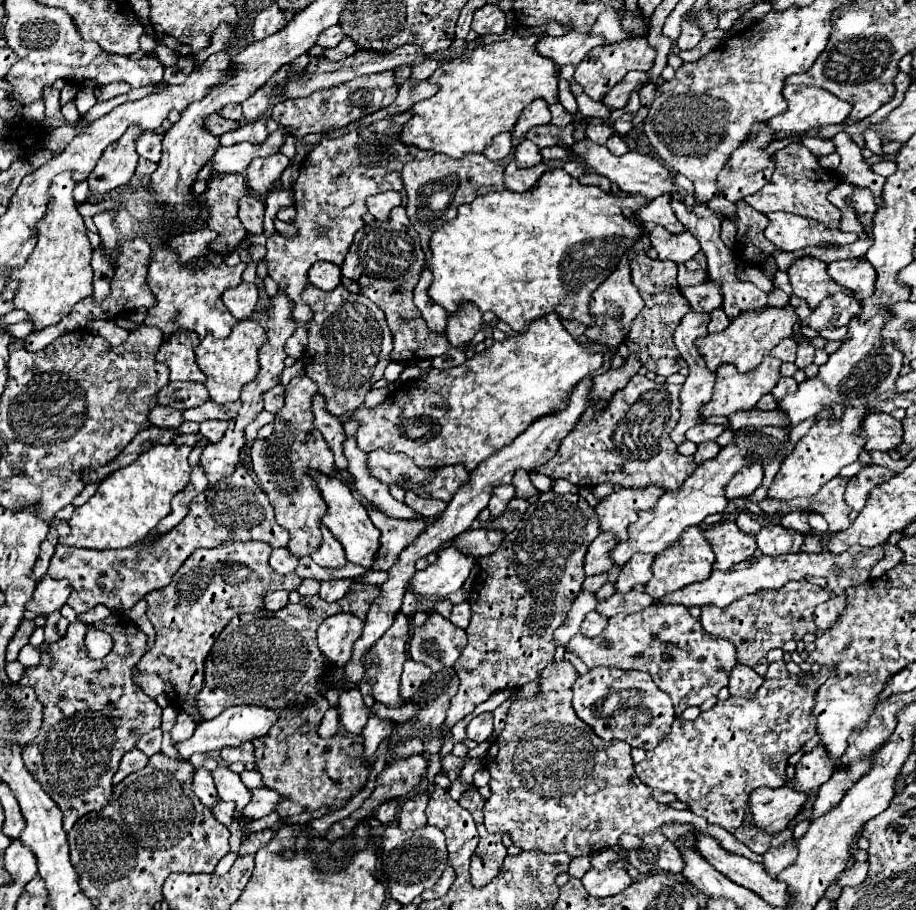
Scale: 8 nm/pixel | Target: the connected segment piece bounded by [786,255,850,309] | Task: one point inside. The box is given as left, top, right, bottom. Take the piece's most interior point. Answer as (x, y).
(808, 276)

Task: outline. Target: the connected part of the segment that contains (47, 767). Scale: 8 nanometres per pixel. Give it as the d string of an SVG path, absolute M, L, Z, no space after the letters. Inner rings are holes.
M130 619L98 623L98 629L108 631L114 639L114 649L102 661L90 659L84 651L88 627L72 621L66 635L50 643L46 651L40 653L40 663L26 667L20 679L20 685L34 687L38 701L44 703L42 731L38 739L22 751L22 759L26 769L60 807L66 833L82 815L100 811L108 803L112 777L114 771L118 771L122 755L134 749L140 735L160 727L156 701L132 683L132 667L146 653L146 633ZM52 789L62 789L66 795L58 795Z

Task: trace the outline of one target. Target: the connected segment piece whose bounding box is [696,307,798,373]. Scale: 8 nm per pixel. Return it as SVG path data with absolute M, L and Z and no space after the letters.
M768 307L766 311L762 311L758 315L754 315L750 311L750 313L740 315L736 321L732 321L726 331L710 333L710 335L698 339L696 347L706 361L706 367L712 373L716 373L718 365L722 365L722 363L732 363L732 365L736 365L736 369L740 373L748 373L748 371L756 369L762 363L764 355L768 355L782 339L792 335L792 327L796 321L798 321L798 315L796 315L794 307L784 307L784 309Z

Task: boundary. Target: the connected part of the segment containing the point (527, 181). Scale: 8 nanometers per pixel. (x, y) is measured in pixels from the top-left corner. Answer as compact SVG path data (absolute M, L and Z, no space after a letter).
M510 161L504 167L504 185L506 185L508 191L522 193L522 191L528 191L530 187L534 187L534 183L546 171L548 171L548 165L546 163L538 163L538 165L530 167L530 169L520 169L520 167L516 167L514 161Z

